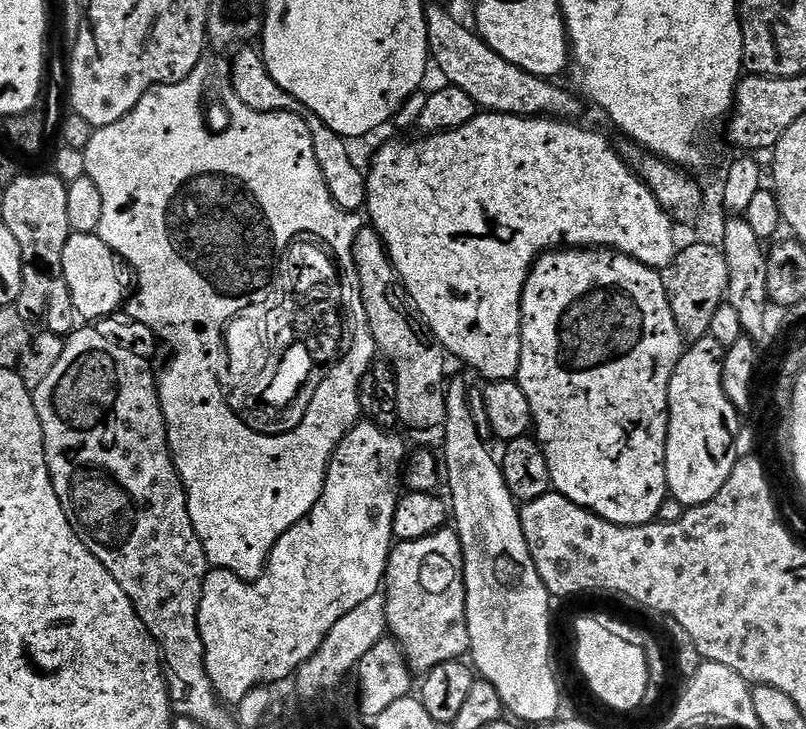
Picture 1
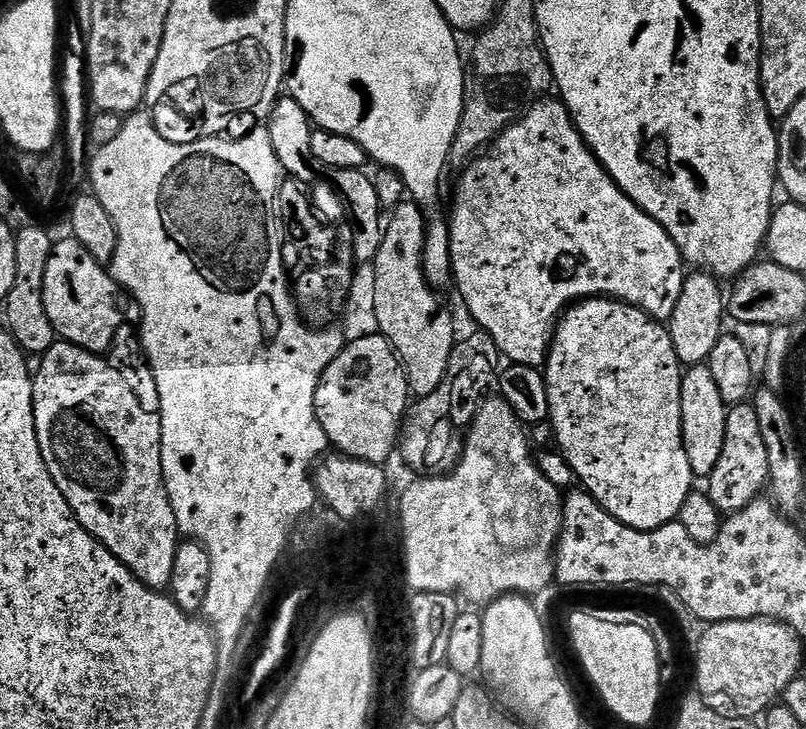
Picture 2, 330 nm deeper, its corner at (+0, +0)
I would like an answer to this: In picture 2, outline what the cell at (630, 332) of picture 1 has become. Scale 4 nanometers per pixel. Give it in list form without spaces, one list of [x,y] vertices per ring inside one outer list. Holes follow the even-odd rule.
[[[585,298],[573,303],[561,315],[556,330],[552,334],[552,346],[548,349],[548,359],[542,369],[546,390],[548,391],[548,414],[555,432],[555,447],[565,462],[573,470],[575,479],[582,485],[583,491],[600,503],[615,520],[639,532],[652,532],[663,524],[671,524],[679,517],[682,502],[694,490],[694,477],[690,470],[690,458],[686,458],[684,431],[682,430],[682,367],[681,353],[674,350],[667,327],[661,321],[652,319],[641,308],[625,304],[615,298]]]

